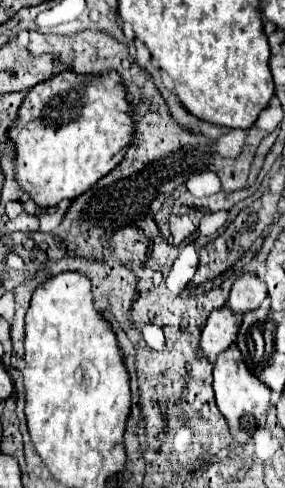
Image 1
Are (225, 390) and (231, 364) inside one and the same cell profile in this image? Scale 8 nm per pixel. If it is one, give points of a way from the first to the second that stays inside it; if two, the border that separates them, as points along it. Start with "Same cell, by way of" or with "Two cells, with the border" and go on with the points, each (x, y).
Same cell, by way of (222, 375)

